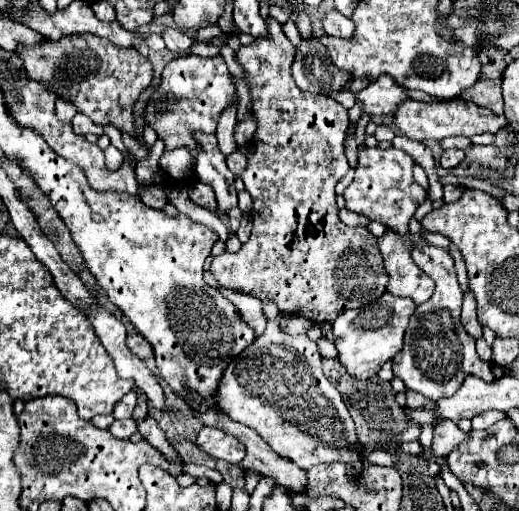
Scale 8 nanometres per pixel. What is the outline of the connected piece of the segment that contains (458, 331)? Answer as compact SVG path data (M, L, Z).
M427 245L415 247L411 255L415 265L435 281L435 293L411 315L409 327L405 331L405 345L391 361L395 377L399 377L407 385L407 389L417 391L433 401L453 395L467 375L477 375L483 381L493 381L495 377L491 363L485 363L477 357L475 339L467 335L467 331L459 323L463 293L453 269L453 257L445 249Z

